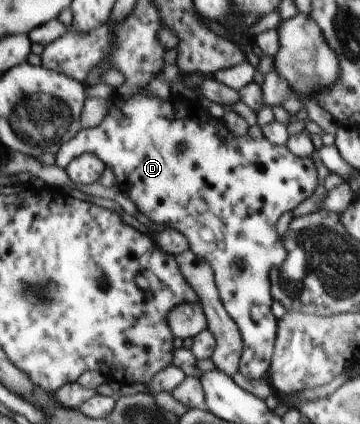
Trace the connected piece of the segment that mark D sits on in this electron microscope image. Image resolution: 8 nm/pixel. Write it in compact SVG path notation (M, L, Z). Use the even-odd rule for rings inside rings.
M143 89L132 96L129 101L124 101L117 93L112 97L111 110L98 127L82 128L71 140L68 140L55 153L55 163L60 169L65 170L68 164L82 154L96 154L101 160L104 160L106 167L113 169L117 186L137 205L140 212L142 212L153 223L169 224L170 228L180 230L189 241L189 249L192 250L198 257L207 261L214 270L215 282L221 302L224 304L228 315L236 322L241 333L243 348L241 353L241 360L239 363L238 373L250 379L267 378L269 367L271 364L271 357L274 353L275 339L277 334L277 317L272 313L271 305L274 301L271 294L271 281L269 278L269 271L272 267L282 267L290 257L287 252L282 239L277 232L278 218L285 213L293 212L304 200L307 200L315 193L318 184L318 172L314 165L312 157L301 158L294 155L288 148L287 144L281 146L272 144L267 138L252 139L249 135L235 136L220 119L211 117L201 103L196 103L194 100L183 98L179 95L173 95L166 101L158 98L153 98L146 94ZM236 261L242 261L242 266L238 267Z

